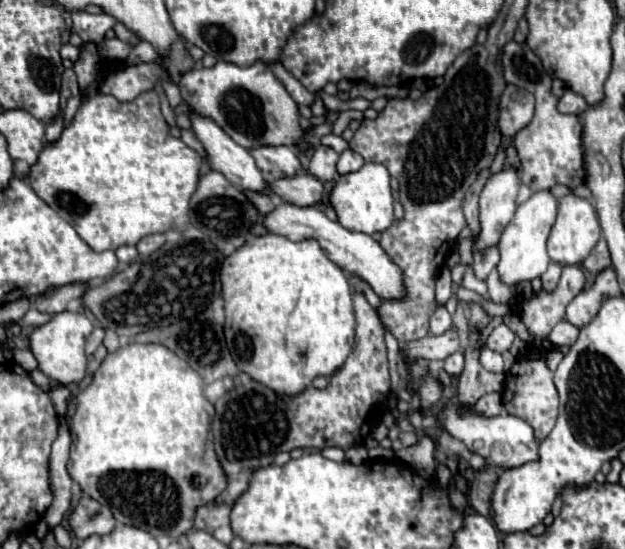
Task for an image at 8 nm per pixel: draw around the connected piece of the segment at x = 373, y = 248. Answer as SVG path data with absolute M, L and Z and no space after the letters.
M281 202L269 216L265 216L265 226L273 234L281 234L293 242L301 240L317 240L323 252L341 268L347 270L351 276L363 280L373 288L373 292L383 300L403 300L407 296L407 286L403 282L401 268L389 258L389 254L381 248L381 244L367 234L349 232L339 222L329 220L321 210L315 206L299 208L287 202Z

